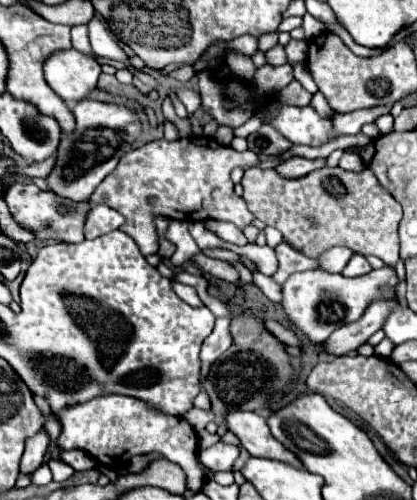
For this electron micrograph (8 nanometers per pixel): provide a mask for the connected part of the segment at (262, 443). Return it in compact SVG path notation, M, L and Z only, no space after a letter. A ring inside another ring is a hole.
M229 412L227 428L239 436L245 450L253 450L253 456L279 460L295 468L303 468L301 460L297 460L297 456L291 450L283 448L283 444L273 438L261 414L257 412L233 412L231 414Z

